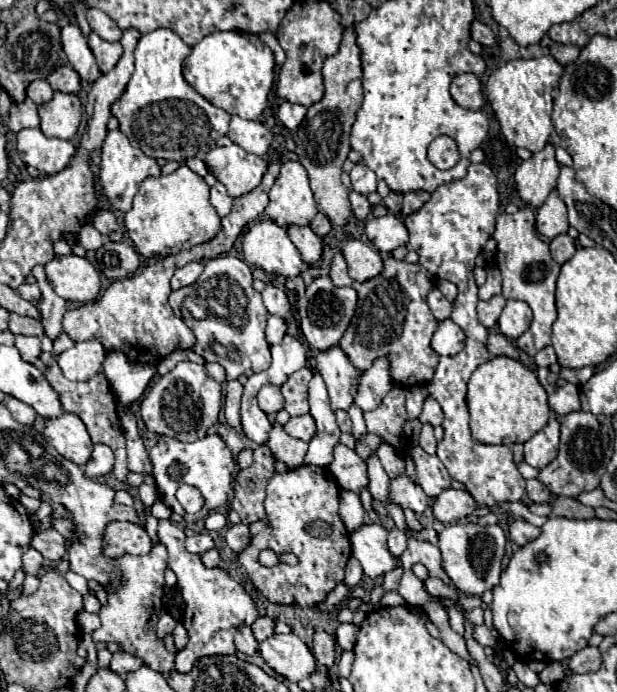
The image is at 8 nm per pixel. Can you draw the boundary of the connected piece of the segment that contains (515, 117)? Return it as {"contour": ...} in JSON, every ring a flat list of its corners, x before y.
{"contour":[[544,55,538,59,516,59,498,67,488,83,486,97,492,105,496,119,500,121,502,133,510,146,524,147,532,153,542,151,552,133,552,89,558,87,564,67,552,57]]}

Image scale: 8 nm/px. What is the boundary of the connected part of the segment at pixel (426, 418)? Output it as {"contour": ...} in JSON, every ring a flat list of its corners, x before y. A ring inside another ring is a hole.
{"contour":[[427,398,423,404,422,412,419,416,420,423,432,423,432,425,440,425,444,420,444,415,439,403]]}

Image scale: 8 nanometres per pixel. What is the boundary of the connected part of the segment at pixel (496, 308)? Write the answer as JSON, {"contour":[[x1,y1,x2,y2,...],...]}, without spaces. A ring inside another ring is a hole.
{"contour":[[494,295,494,297,488,299,488,301,478,301,478,307,476,307,476,311,478,311,478,321,480,321,486,329,494,327,496,321,498,321,498,317,500,317,500,313,502,313,502,309,504,309,504,303,506,303,506,299,504,299,502,295]]}

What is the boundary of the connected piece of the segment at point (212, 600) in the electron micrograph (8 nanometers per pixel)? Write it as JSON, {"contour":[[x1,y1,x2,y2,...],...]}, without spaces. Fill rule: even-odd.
{"contour":[[160,519,158,521,158,539,168,551,168,569,174,571,178,579,180,593,186,601,186,611,184,611,184,627,188,631,188,645,180,651,176,651,176,661,174,669,180,673,188,673,198,657,204,655,230,655,234,653,232,637,240,625,252,625,258,617,256,605,252,597,220,567,208,569,202,565,200,555,192,555,184,549,184,531,174,525,170,519]]}

